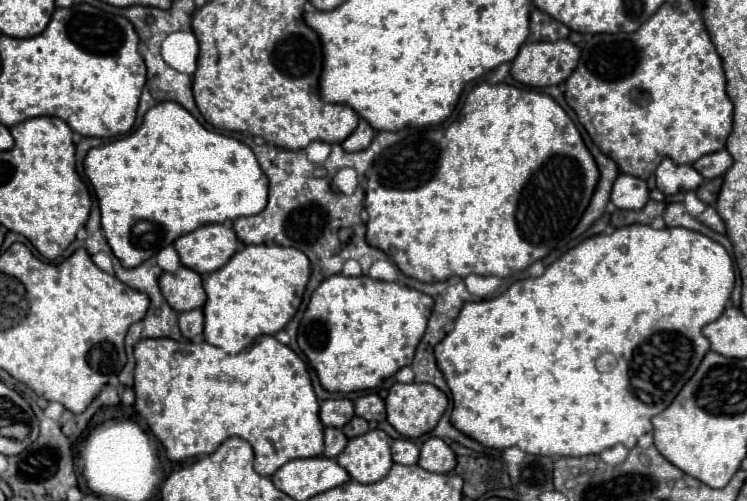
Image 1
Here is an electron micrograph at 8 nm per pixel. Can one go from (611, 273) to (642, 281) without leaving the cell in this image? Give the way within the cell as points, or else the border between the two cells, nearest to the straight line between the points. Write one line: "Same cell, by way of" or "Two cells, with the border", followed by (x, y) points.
Same cell, by way of (607, 276)

